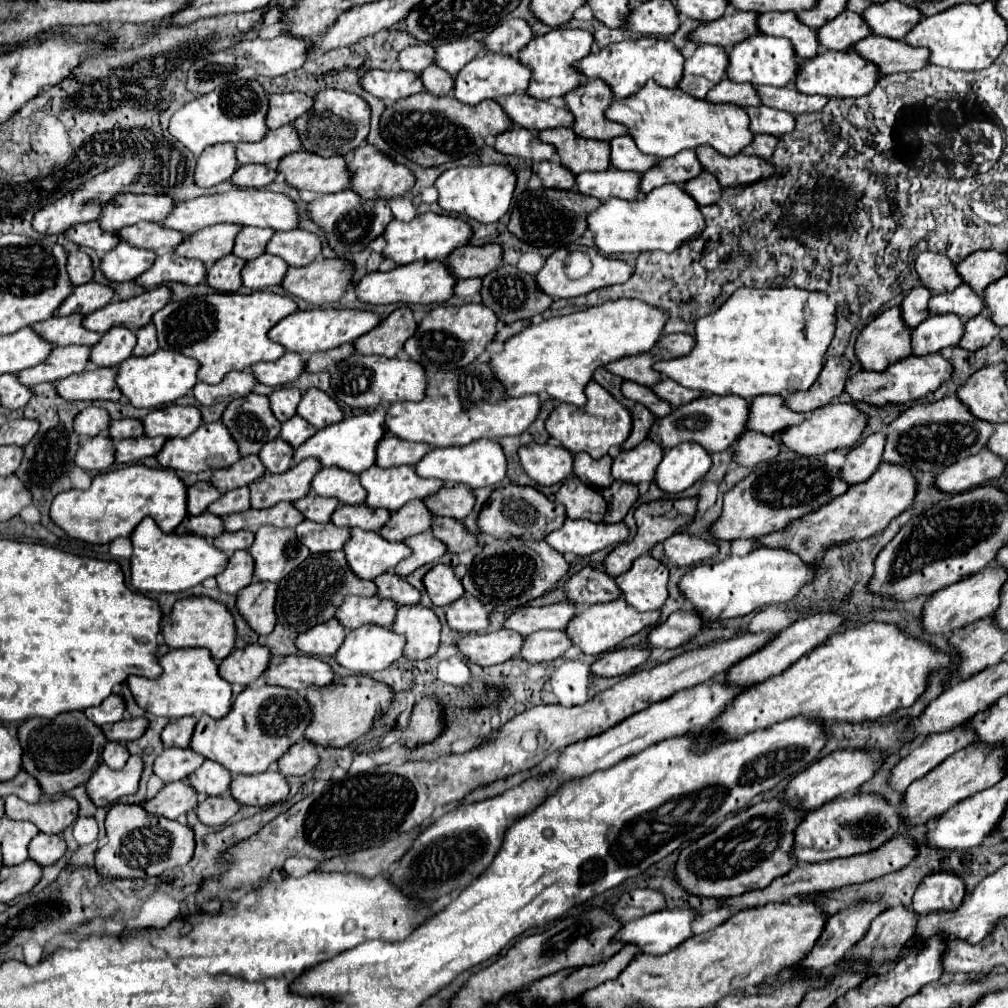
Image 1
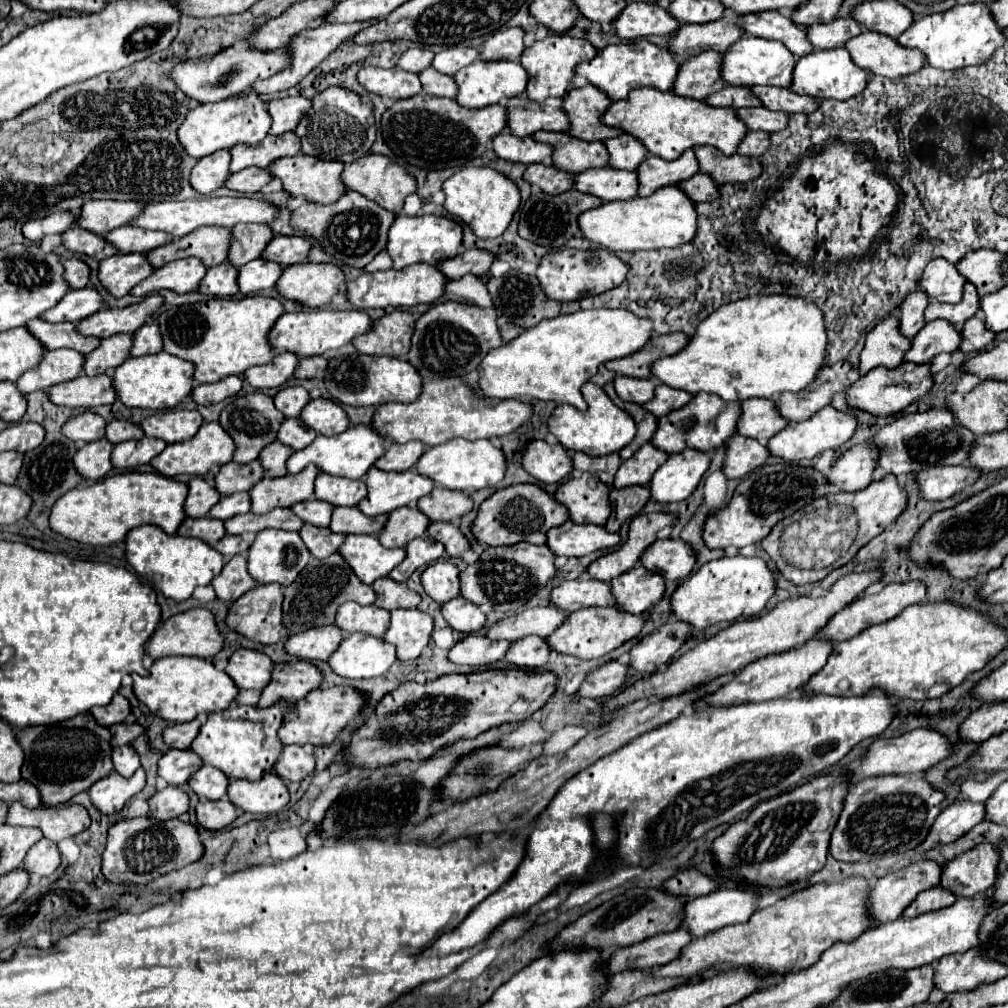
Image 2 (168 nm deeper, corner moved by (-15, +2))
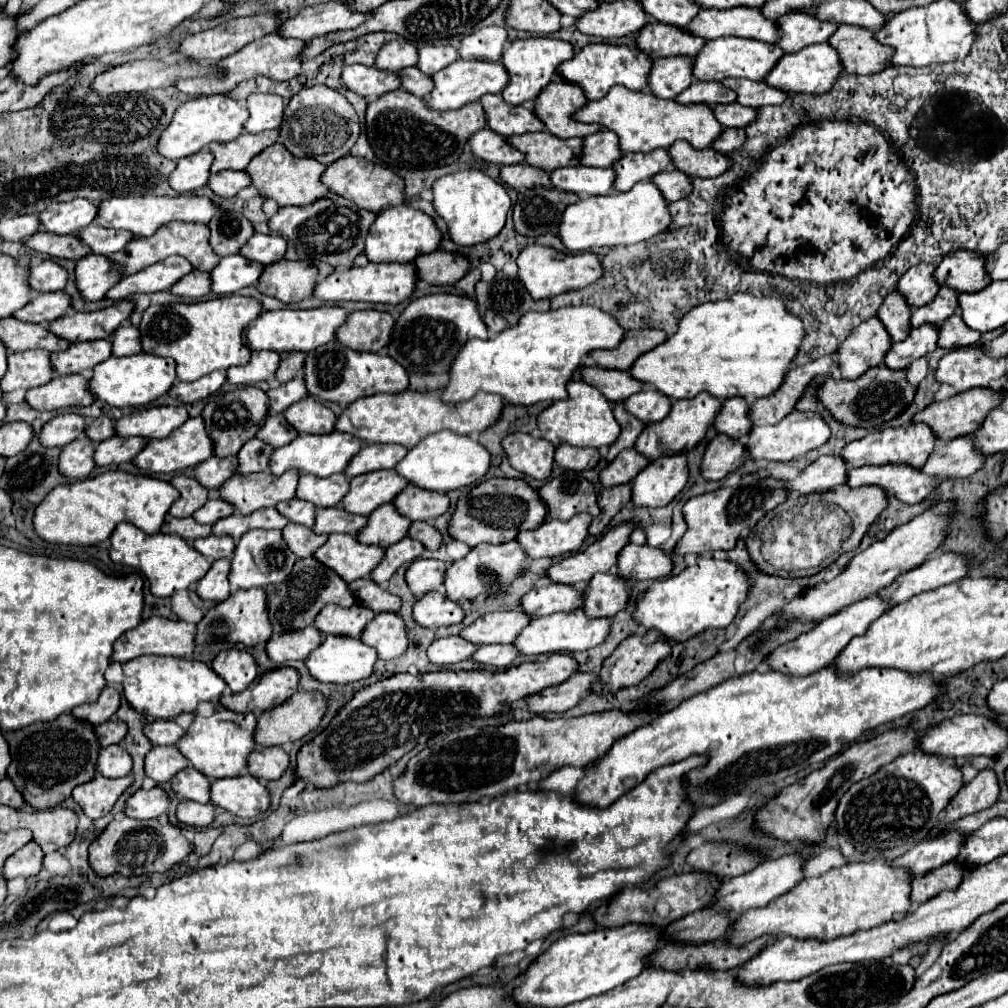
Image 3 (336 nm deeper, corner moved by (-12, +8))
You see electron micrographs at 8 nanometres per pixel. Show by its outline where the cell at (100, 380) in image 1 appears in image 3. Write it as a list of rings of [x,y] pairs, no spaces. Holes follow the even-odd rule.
[[[79,374],[55,376],[43,386],[31,388],[25,394],[25,402],[33,410],[61,410],[71,406],[89,406],[95,398],[85,388],[87,380]]]

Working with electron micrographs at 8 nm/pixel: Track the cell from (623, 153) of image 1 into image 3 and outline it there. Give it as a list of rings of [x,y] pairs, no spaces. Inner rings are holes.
[[[599,130],[597,134],[583,138],[583,150],[579,158],[581,166],[609,168],[617,158],[621,158],[621,152],[617,152],[617,138],[613,132]]]

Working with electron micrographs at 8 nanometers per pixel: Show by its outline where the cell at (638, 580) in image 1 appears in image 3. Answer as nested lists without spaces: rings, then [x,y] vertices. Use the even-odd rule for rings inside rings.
[[[605,572],[605,574],[597,574],[589,580],[589,586],[585,584],[583,588],[583,612],[587,618],[611,618],[615,616],[619,610],[625,608],[625,602],[629,598],[629,588],[623,586],[623,580],[615,574],[615,572]]]

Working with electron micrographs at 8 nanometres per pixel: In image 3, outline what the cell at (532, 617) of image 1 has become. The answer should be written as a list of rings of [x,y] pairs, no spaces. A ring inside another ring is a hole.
[[[491,612],[477,618],[471,626],[465,626],[459,636],[475,646],[483,644],[511,644],[513,636],[521,632],[529,624],[529,616],[521,616],[521,612]]]

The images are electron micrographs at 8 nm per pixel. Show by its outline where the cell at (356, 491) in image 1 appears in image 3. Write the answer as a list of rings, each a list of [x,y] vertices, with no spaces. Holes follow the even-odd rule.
[[[301,474],[295,498],[307,500],[317,508],[327,508],[327,506],[337,506],[345,496],[347,488],[349,488],[349,480],[343,474],[329,476],[329,478]]]

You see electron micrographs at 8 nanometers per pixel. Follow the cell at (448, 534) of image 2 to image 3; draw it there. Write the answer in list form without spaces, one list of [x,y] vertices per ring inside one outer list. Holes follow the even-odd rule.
[[[413,522],[409,526],[407,536],[419,540],[427,550],[437,550],[441,546],[441,534],[431,524],[425,522]]]

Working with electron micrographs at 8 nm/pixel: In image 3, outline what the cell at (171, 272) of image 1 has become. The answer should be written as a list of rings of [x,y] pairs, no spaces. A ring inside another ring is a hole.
[[[171,256],[157,264],[151,264],[149,268],[139,270],[137,274],[121,278],[107,294],[109,300],[125,300],[133,294],[151,294],[159,290],[169,290],[173,282],[181,280],[185,274],[189,274],[193,266],[183,256]]]

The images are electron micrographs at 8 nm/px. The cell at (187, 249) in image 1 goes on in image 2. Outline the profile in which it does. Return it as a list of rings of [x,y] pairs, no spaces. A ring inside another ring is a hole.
[[[202,226],[200,230],[194,230],[192,234],[180,240],[172,240],[156,250],[150,250],[148,260],[152,262],[152,266],[160,268],[178,258],[196,256],[210,268],[228,260],[230,240],[232,240],[232,232],[228,228]]]

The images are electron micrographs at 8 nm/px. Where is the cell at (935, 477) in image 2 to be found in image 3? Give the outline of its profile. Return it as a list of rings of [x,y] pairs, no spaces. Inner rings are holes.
[[[885,464],[877,468],[851,468],[847,470],[849,488],[879,486],[905,504],[917,504],[937,488],[937,480],[909,468],[905,464]]]

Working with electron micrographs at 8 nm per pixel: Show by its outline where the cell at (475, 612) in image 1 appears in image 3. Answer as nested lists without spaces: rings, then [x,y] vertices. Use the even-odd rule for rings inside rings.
[[[435,588],[433,592],[427,592],[413,604],[413,618],[417,624],[425,628],[437,628],[437,626],[451,626],[459,624],[463,620],[463,610],[457,602],[449,600],[443,592],[443,588]]]

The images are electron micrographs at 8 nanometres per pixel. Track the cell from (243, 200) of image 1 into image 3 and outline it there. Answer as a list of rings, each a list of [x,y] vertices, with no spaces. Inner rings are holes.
[[[179,194],[173,198],[171,196],[111,196],[99,204],[95,222],[103,228],[127,230],[133,236],[151,236],[153,232],[157,232],[161,224],[169,224],[173,220],[207,224],[217,212],[221,212],[219,206],[215,206],[205,196],[195,196],[195,194]]]

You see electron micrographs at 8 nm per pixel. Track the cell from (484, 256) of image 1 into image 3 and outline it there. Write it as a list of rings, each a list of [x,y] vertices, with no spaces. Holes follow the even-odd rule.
[[[445,250],[417,256],[413,260],[413,266],[419,280],[435,286],[451,286],[461,280],[469,270],[469,264],[465,264],[463,256]]]

